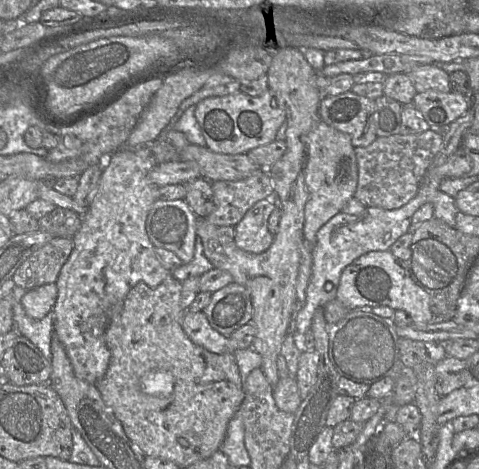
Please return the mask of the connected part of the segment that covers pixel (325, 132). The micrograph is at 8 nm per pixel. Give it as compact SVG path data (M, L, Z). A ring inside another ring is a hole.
M321 120L318 121L306 137L304 178L308 192L308 201L305 205L304 239L310 246L314 246L318 230L333 216L342 211L344 205L354 197L357 188L358 165L350 135L332 128Z

